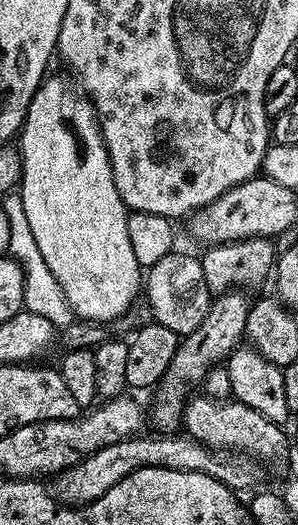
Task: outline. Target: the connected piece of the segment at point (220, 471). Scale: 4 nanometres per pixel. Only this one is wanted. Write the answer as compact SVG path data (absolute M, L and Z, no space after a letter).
M168 431L165 432L163 435L152 435L156 437L144 437L145 435L137 435L134 437L127 437L126 439L122 439L118 443L110 443L110 447L102 447L102 451L94 451L94 455L90 455L86 459L82 459L77 465L72 465L69 469L63 469L60 473L55 474L51 478L50 481L50 492L57 501L60 502L61 505L67 505L69 507L79 507L82 505L91 505L93 501L96 501L102 495L106 495L106 491L110 491L110 487L114 487L114 483L122 483L122 479L126 479L126 475L130 475L134 471L138 471L142 467L166 467L167 469L173 469L174 471L198 471L199 473L205 473L206 475L210 475L214 479L218 479L227 489L233 491L241 491L240 489L248 489L251 490L253 487L251 485L256 485L260 481L260 465L261 462L257 460L255 457L249 457L247 453L233 453L231 451L224 452L224 451L217 451L215 449L208 448L207 445L203 445L202 443L198 443L193 439L193 437L189 437L187 435L181 435L179 432L176 431Z

